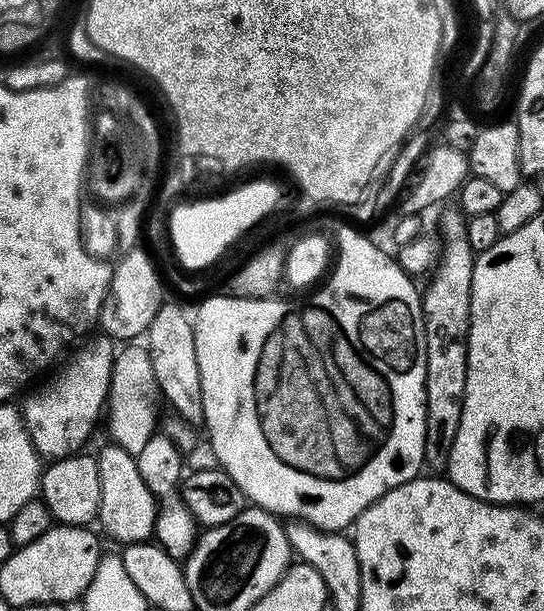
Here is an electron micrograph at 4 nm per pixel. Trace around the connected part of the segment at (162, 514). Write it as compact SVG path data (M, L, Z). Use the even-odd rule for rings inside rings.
M163 433L154 434L135 456L141 479L144 480L151 493L158 498L154 536L158 544L177 559L184 558L191 552L199 534L198 521L188 512L182 497L176 492L185 471L181 456L183 453L179 446Z

